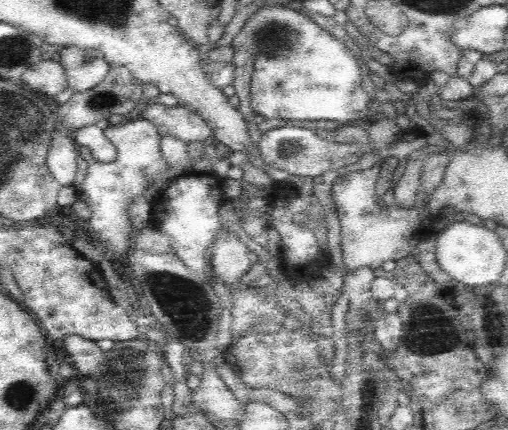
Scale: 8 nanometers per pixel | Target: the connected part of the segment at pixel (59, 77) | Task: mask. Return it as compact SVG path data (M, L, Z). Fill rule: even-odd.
M48 55L37 65L27 67L20 79L26 87L50 96L51 99L67 89L63 64L51 59Z

